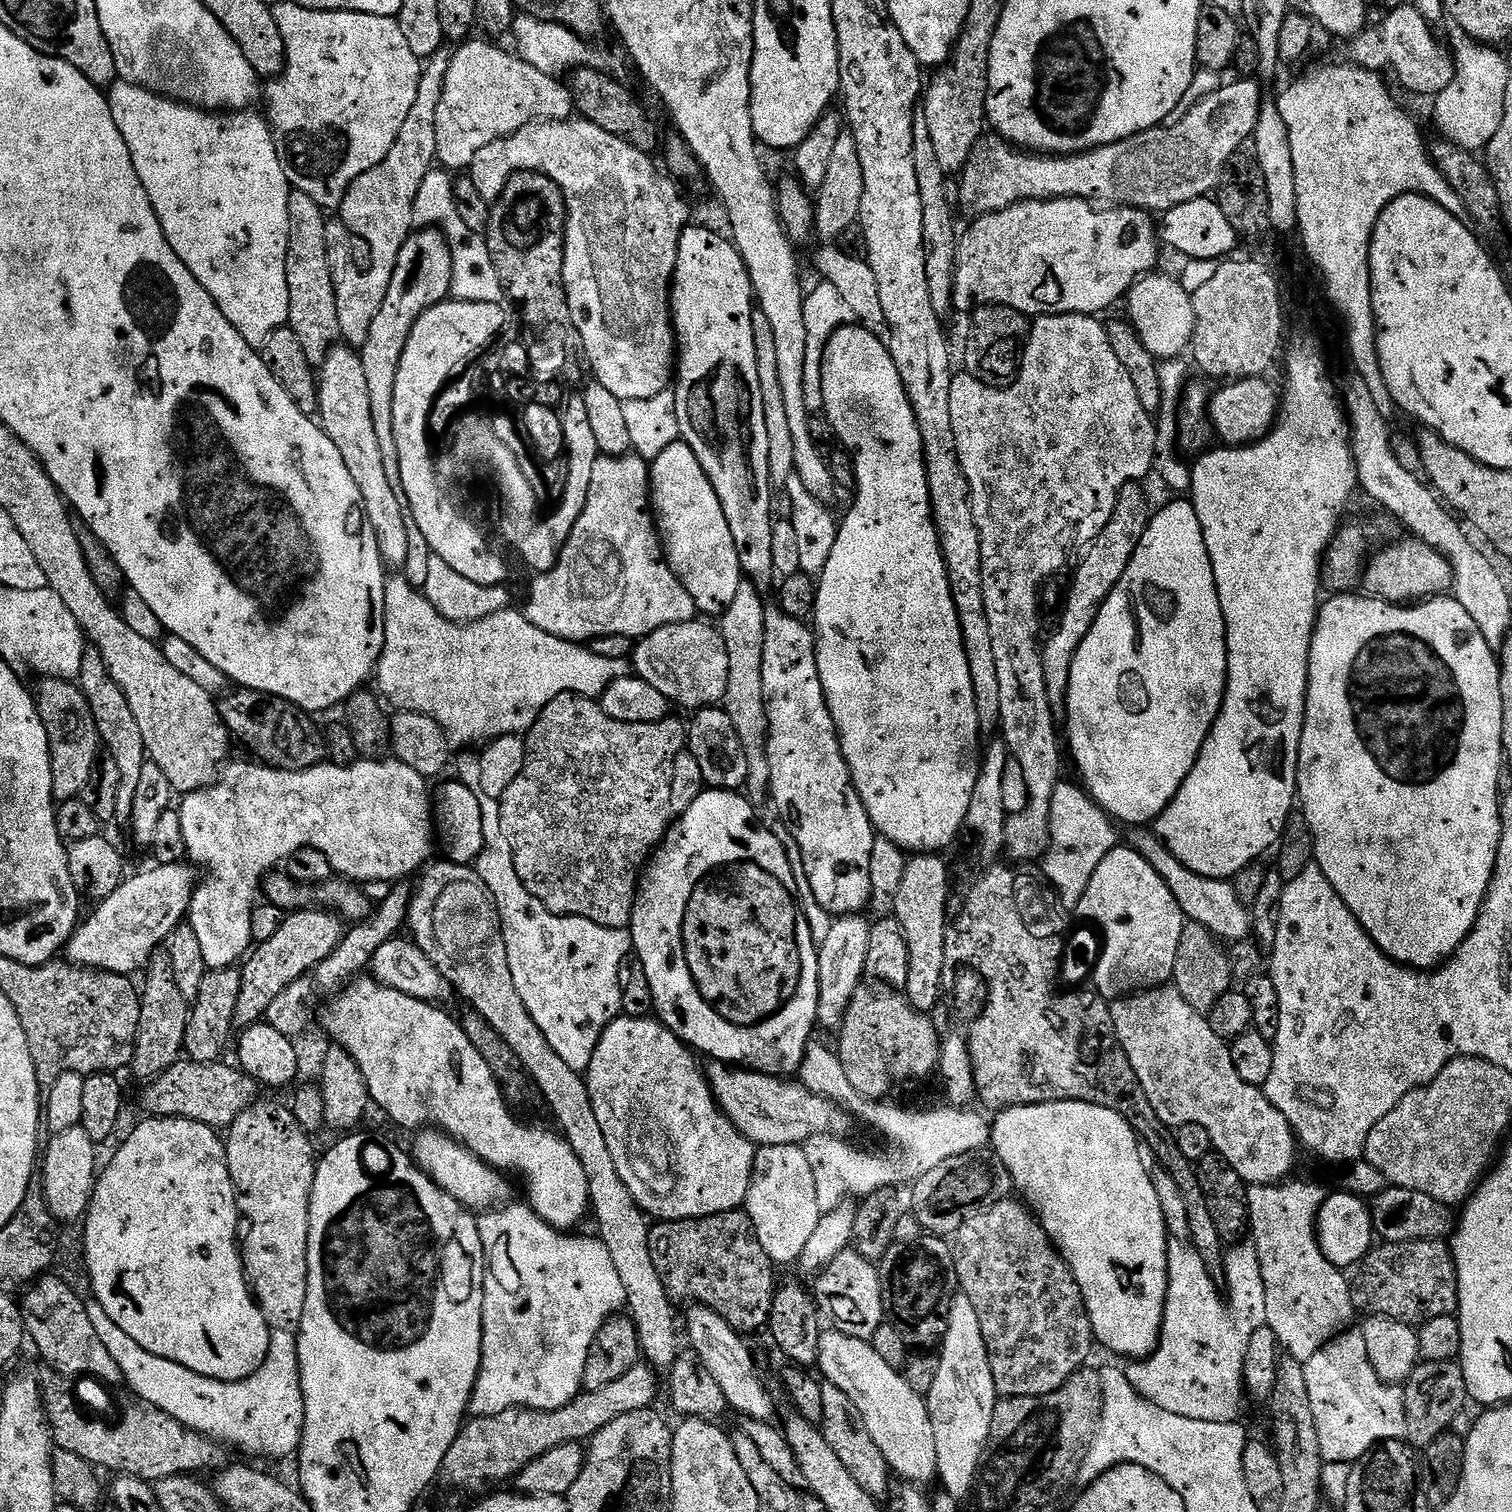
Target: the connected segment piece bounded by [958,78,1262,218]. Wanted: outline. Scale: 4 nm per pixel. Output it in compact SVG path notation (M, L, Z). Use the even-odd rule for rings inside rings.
M1236 78L1233 84L1221 83L1220 88L1202 98L1193 108L1188 108L1177 124L1168 122L1101 148L1078 152L1074 156L1048 156L1021 150L995 134L981 138L958 176L961 188L959 207L973 212L971 215L979 218L989 216L991 212L1001 212L1024 200L1057 200L1063 196L1077 196L1080 200L1091 200L1100 206L1140 208L1149 214L1163 214L1174 206L1182 206L1182 202L1205 199L1215 193L1224 167L1243 149L1240 148L1243 144L1251 141L1262 105L1259 86L1252 78Z

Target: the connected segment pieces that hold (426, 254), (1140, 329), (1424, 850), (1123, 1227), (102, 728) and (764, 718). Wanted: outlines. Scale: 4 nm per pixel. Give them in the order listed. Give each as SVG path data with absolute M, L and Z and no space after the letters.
M435 226L413 231L402 246L395 264L391 265L392 277L382 302L382 310L370 325L370 334L358 353L366 374L367 393L370 394L370 413L382 454L383 469L395 497L404 500L402 474L398 466L398 446L394 442L394 382L398 378L398 366L402 362L402 350L410 338L414 322L427 308L449 299L452 290L452 255L448 239Z
M1156 275L1142 276L1133 284L1126 297L1126 316L1142 340L1142 346L1146 346L1146 350L1161 361L1183 356L1191 349L1196 319L1192 292L1184 289L1172 276Z
M1332 594L1321 603L1316 614L1316 629L1312 635L1312 649L1310 650L1310 666L1308 667L1308 701L1306 702L1306 714L1304 715L1304 729L1302 730L1302 742L1298 754L1298 770L1296 771L1296 786L1298 789L1298 804L1302 809L1304 821L1312 832L1314 845L1314 862L1326 874L1330 886L1338 890L1342 902L1358 918L1358 922L1370 934L1372 941L1377 944L1384 953L1396 963L1405 968L1417 970L1435 970L1444 961L1448 960L1462 946L1462 942L1470 934L1474 922L1484 905L1484 899L1488 893L1488 887L1492 881L1492 875L1496 869L1496 855L1500 845L1500 806L1502 803L1502 787L1500 788L1500 768L1505 767L1504 751L1502 750L1502 690L1500 689L1500 662L1497 653L1482 638L1482 630L1474 626L1474 618L1462 610L1462 606L1454 598L1428 598L1415 606L1397 606L1388 603L1387 600L1369 598L1364 594Z
M1059 1100L1045 1104L1027 1104L1017 1108L1006 1108L999 1113L995 1121L991 1121L991 1151L1000 1159L1002 1166L1010 1174L1015 1191L1022 1197L1023 1203L1034 1213L1037 1220L1046 1230L1056 1251L1074 1274L1078 1282L1078 1290L1082 1290L1084 1305L1092 1323L1092 1335L1095 1343L1120 1356L1129 1356L1129 1361L1141 1361L1151 1355L1159 1346L1160 1331L1164 1325L1164 1311L1168 1297L1168 1246L1170 1237L1166 1230L1166 1222L1162 1222L1162 1206L1158 1203L1158 1194L1154 1191L1154 1182L1150 1182L1149 1165L1144 1165L1140 1157L1142 1144L1136 1131L1122 1117L1114 1114L1114 1110L1106 1110L1106 1106L1087 1104L1081 1100Z
M95 650L85 651L82 658L82 670L78 677L78 687L88 699L90 710L94 714L96 734L101 745L106 747L107 755L114 758L118 766L118 798L114 798L115 823L127 825L132 818L134 790L138 790L138 778L142 774L142 766L146 762L142 730L138 730L138 722L130 711L126 696L118 690L118 684L106 670L106 664Z
M742 582L738 586L738 594L734 594L734 602L719 617L718 629L722 641L726 644L729 659L729 681L726 682L726 692L722 701L725 712L730 714L730 722L734 722L734 730L738 730L738 742L742 742L744 753L748 759L748 782L746 795L753 805L760 806L763 800L770 796L770 762L768 761L768 715L764 709L764 687L762 686L762 650L766 638L766 614L764 613L766 601L760 597L760 592L755 588L755 583Z

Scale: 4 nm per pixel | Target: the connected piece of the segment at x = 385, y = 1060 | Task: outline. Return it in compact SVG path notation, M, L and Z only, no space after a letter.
M356 978L353 979L351 982L344 985L343 988L340 989L339 992L335 993L327 1001L328 1004L324 1008L324 1028L326 1031L328 1031L328 1036L330 1039L332 1039L331 1043L333 1045L342 1047L350 1054L350 1058L355 1062L355 1064L358 1066L358 1070L362 1072L362 1078L366 1082L366 1086L368 1087L368 1098L369 1101L373 1105L376 1104L378 1107L381 1108L382 1111L385 1112L386 1115L389 1116L390 1119L393 1120L394 1123L397 1124L400 1128L412 1128L411 1130L424 1130L424 1129L432 1129L432 1130L439 1130L444 1133L445 1136L449 1136L451 1140L456 1141L456 1143L461 1144L463 1148L468 1148L469 1151L473 1153L480 1161L482 1161L484 1164L488 1165L490 1168L495 1168L497 1172L501 1174L509 1174L508 1172L513 1172L516 1176L521 1176L522 1179L524 1179L524 1192L528 1197L526 1197L526 1203L529 1208L532 1209L533 1212L536 1212L537 1215L540 1216L541 1220L545 1220L545 1222L548 1223L552 1228L559 1228L561 1230L572 1230L575 1228L572 1228L575 1226L576 1223L579 1222L580 1219L583 1218L584 1215L589 1215L590 1212L590 1205L588 1203L588 1183L586 1182L586 1173L582 1170L582 1162L578 1162L578 1158L574 1154L574 1150L572 1147L568 1145L568 1141L564 1139L563 1135L559 1131L553 1130L551 1132L548 1128L539 1128L536 1124L523 1124L522 1121L519 1120L517 1113L513 1111L513 1109L508 1105L508 1103L504 1100L504 1095L502 1094L502 1090L498 1086L498 1082L494 1078L494 1074L490 1074L490 1066L486 1066L486 1062L482 1059L482 1054L478 1054L478 1050L474 1050L474 1042L470 1042L470 1038L466 1038L466 1034L461 1030L460 1028L460 1022L459 1019L454 1015L447 1016L446 1013L444 1013L445 1009L443 1007L437 1006L435 1004L427 1004L426 1002L422 1002L418 998L410 998L410 994L402 994L398 990L390 990L388 986L382 986L377 980L371 979L371 978L365 978L365 980L362 980L364 978Z

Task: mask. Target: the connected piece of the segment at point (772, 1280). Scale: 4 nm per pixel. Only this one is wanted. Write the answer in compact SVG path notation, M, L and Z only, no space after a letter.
M747 1211L723 1212L703 1216L700 1220L656 1222L649 1227L648 1241L654 1270L658 1270L658 1278L664 1283L664 1288L673 1301L692 1300L688 1302L701 1308L709 1308L741 1334L756 1332L759 1328L767 1329L778 1287L777 1269L766 1254L766 1250L762 1250L762 1242L758 1242L754 1222L750 1222Z

